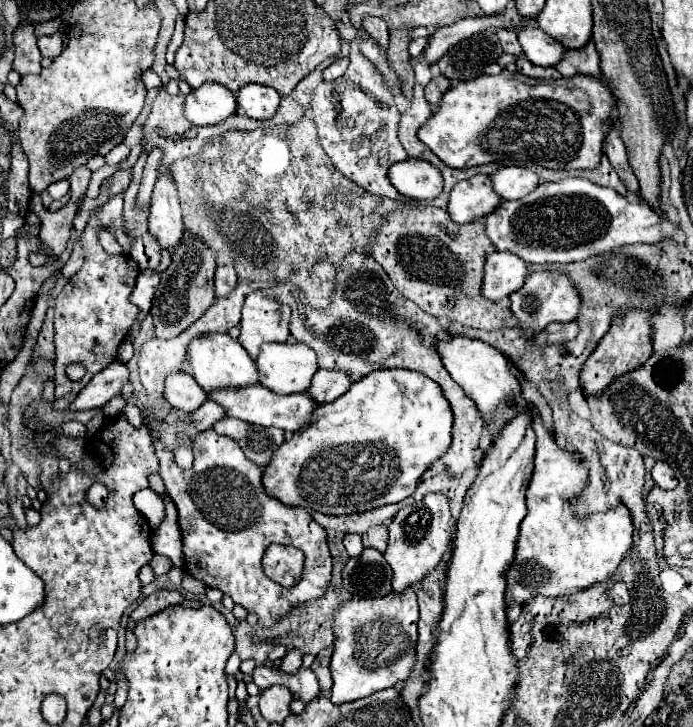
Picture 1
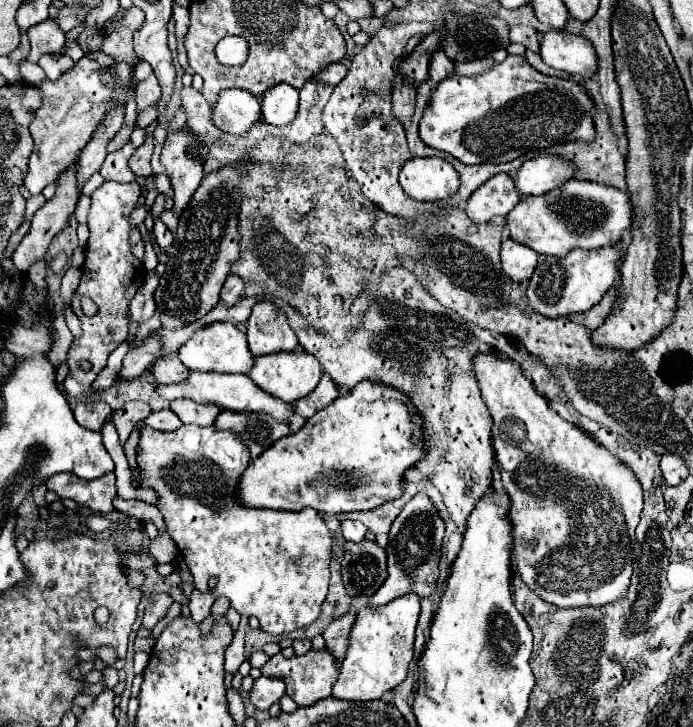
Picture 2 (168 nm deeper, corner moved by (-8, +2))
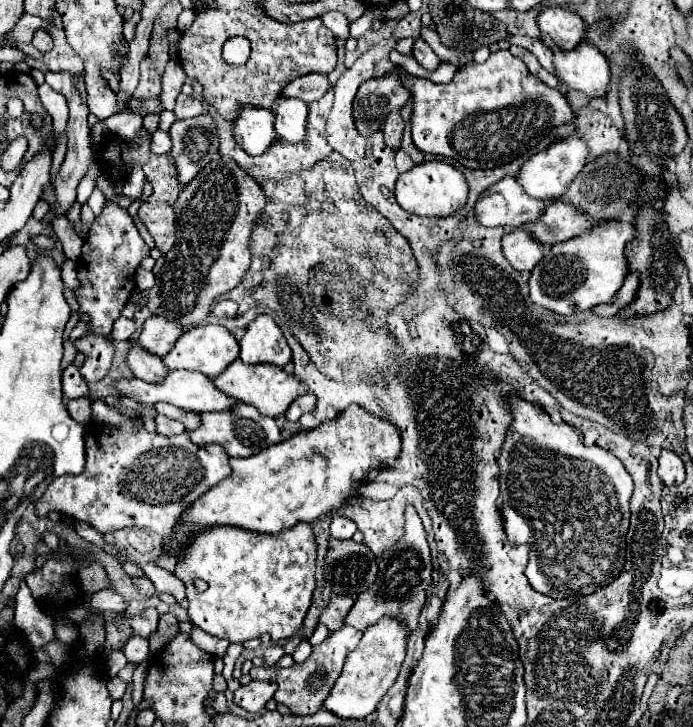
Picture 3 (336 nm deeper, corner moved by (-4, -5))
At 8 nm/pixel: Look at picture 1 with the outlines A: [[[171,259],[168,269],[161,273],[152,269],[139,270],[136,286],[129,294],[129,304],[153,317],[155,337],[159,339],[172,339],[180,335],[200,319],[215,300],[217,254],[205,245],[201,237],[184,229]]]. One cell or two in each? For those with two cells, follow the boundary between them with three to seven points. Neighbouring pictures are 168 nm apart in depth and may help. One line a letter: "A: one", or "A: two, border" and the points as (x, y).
A: two, border (160, 273), (159, 283), (151, 298), (149, 313)

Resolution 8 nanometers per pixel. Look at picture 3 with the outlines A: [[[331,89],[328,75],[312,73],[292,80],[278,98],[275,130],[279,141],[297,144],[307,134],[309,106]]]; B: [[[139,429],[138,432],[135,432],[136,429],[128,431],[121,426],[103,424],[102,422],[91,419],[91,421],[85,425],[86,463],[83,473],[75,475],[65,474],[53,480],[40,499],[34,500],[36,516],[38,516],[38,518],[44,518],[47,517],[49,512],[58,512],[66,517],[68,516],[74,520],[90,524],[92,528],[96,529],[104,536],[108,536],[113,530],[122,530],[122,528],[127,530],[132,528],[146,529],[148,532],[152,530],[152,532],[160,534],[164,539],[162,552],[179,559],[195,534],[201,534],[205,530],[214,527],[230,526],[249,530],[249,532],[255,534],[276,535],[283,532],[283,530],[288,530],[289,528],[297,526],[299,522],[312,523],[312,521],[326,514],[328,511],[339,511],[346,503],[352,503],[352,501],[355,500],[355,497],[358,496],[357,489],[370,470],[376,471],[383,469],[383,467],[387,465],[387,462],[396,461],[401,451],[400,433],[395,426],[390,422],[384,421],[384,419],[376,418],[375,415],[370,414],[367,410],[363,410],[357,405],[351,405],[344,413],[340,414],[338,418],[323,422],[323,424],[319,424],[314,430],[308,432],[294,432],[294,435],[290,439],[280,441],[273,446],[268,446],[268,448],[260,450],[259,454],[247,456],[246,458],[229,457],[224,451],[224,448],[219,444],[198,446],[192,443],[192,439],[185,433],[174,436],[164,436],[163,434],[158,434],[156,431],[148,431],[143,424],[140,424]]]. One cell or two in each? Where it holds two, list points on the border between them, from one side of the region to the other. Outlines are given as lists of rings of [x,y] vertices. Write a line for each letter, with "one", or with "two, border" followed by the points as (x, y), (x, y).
A: two, border (281, 97), (302, 99), (307, 104)
B: two, border (229, 457), (227, 461), (231, 471), (202, 493), (179, 516), (171, 533), (164, 539)

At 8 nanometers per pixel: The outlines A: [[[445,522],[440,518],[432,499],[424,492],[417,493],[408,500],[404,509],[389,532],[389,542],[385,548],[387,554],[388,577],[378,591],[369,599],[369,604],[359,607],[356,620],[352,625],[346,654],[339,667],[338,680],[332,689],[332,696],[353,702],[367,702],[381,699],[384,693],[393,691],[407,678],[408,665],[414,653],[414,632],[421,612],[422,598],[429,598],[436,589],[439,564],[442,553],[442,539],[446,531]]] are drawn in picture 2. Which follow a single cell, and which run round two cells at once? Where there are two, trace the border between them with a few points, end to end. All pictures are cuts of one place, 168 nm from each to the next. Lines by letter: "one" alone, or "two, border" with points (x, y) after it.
A: two, border (421, 598), (416, 593), (407, 592), (383, 605), (368, 605)

